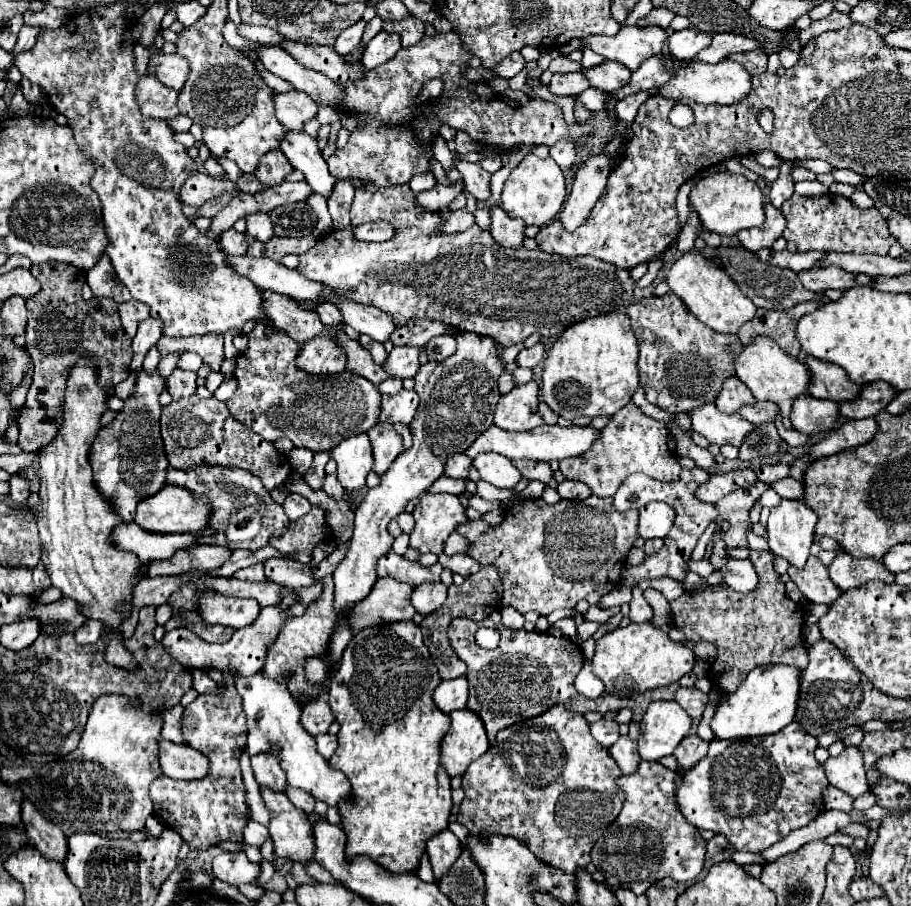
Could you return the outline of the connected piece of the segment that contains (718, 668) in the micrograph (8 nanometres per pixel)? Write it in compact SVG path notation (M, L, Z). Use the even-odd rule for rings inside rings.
M749 549L749 561L759 577L759 587L751 593L737 593L733 589L685 593L681 613L675 611L677 619L681 619L679 627L685 631L687 639L713 641L717 645L717 659L711 663L709 675L713 685L725 695L735 691L755 667L771 663L791 665L795 669L807 667L807 649L801 641L801 629L805 623L803 611L787 597L785 585L779 581L781 575L773 567L771 551Z

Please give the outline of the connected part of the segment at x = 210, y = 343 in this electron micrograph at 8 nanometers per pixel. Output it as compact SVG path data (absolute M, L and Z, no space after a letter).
M207 333L207 335L185 337L185 339L171 339L171 337L163 335L159 339L157 347L163 357L169 353L175 353L175 351L193 351L193 353L201 355L201 359L205 363L209 363L213 371L219 371L219 365L225 359L221 333Z

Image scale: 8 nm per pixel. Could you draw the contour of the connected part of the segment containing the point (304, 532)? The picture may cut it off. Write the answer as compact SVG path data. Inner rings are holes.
M313 507L303 519L293 521L283 537L271 539L269 545L285 553L288 558L309 563L311 547L315 547L319 539L327 539L327 537L331 537L331 529L325 523L325 511L319 507Z

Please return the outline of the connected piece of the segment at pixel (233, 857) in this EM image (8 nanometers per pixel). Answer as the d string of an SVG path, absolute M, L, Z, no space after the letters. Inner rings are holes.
M243 851L239 853L219 853L213 859L213 875L229 885L255 883L261 873L257 863L251 863Z

